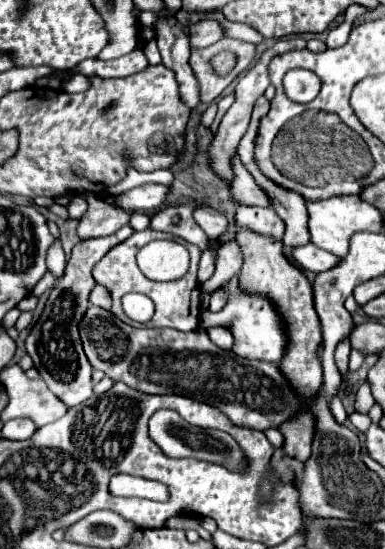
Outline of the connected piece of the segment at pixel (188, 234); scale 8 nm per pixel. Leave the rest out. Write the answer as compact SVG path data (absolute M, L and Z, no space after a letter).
M190 201L190 203L178 205L178 207L166 207L152 217L150 227L156 231L164 231L164 233L172 233L176 237L182 237L184 241L194 243L200 251L206 251L208 237L204 232L198 232L198 225L192 217L192 211L198 205L200 205L198 201Z

